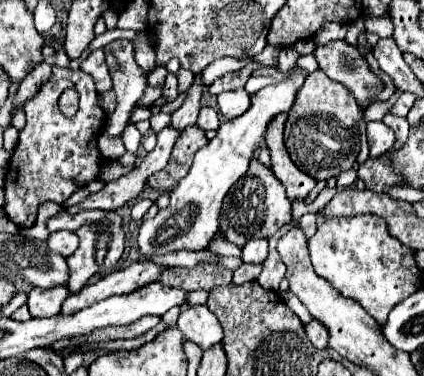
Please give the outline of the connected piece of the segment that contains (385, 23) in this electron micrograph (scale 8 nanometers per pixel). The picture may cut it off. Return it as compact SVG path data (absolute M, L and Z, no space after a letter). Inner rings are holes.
M367 17L367 31L377 33L379 37L393 37L393 21L391 17Z

